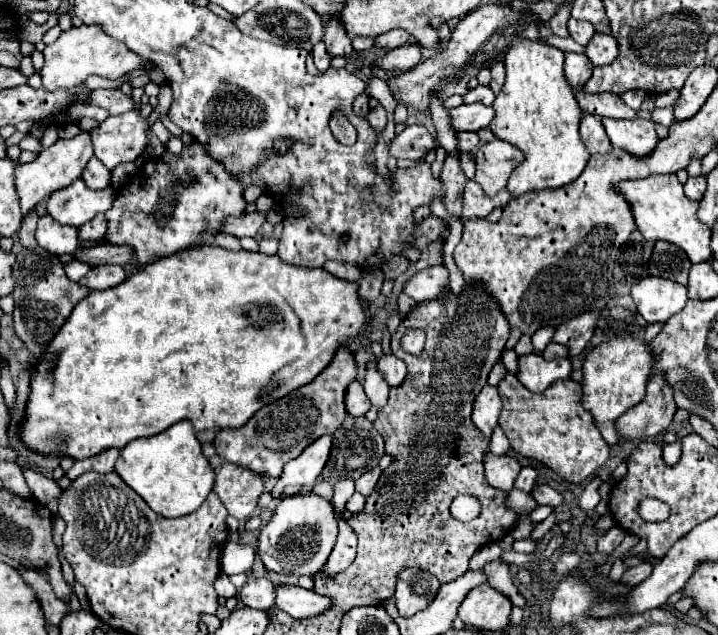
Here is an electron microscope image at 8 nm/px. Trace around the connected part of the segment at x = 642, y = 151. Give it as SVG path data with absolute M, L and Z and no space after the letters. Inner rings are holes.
M600 119L614 147L622 147L636 157L644 157L652 153L658 143L658 135L654 131L654 123L646 119Z

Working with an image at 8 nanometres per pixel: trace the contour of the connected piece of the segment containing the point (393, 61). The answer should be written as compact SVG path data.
M404 45L398 49L388 51L382 59L374 61L374 67L390 73L404 73L414 69L420 63L420 47L418 45Z

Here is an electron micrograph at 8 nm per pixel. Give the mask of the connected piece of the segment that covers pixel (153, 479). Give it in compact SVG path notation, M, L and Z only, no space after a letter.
M178 421L158 435L130 441L120 451L120 461L116 461L114 471L162 517L194 513L214 485L214 471L200 451L200 443L190 421Z

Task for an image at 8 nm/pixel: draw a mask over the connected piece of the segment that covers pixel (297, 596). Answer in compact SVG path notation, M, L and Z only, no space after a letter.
M280 585L276 591L276 607L286 611L294 619L322 615L332 609L332 599L298 585Z

